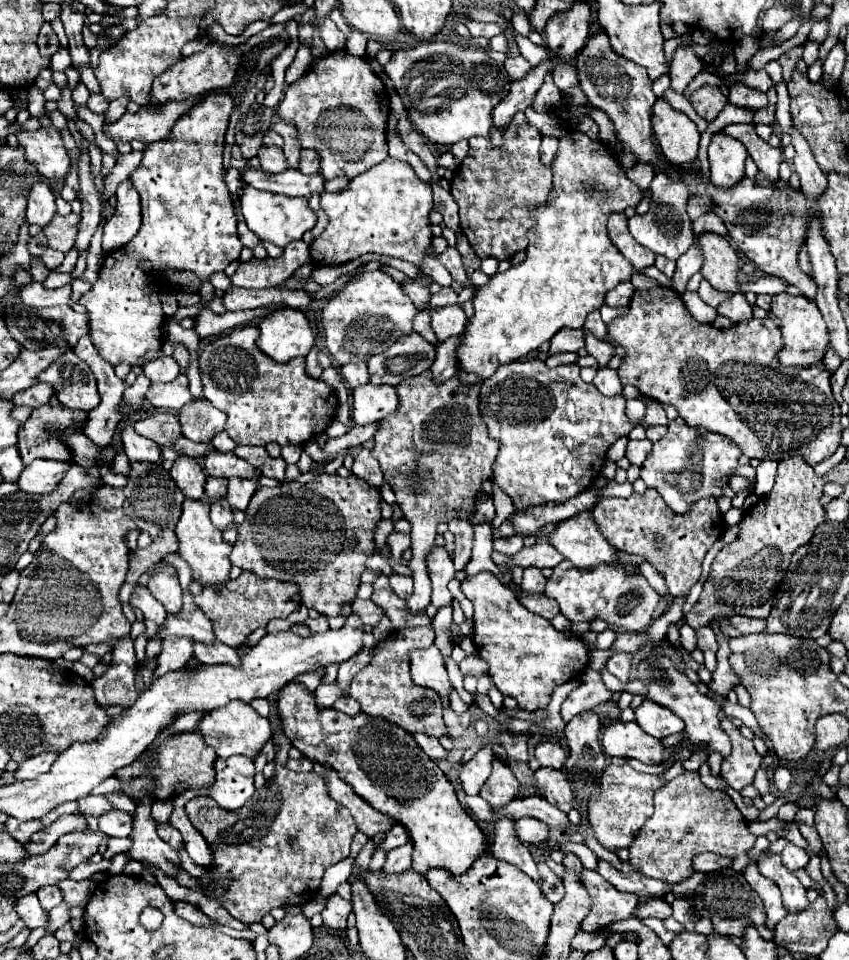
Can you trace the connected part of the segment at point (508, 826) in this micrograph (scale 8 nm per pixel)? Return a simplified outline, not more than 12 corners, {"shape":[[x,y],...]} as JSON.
{"shape":[[514,820],[496,822],[490,852],[542,884],[536,862],[520,842]]}

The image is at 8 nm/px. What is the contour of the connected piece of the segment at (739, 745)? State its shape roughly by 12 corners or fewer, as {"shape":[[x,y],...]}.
{"shape":[[731,720],[720,725],[732,743],[722,778],[742,790],[753,783],[762,758]]}

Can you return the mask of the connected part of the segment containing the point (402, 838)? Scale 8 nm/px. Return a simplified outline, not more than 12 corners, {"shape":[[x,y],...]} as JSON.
{"shape":[[396,824],[376,850],[390,852],[408,842],[406,828]]}

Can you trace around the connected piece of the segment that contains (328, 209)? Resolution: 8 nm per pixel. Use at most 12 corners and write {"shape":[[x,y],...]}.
{"shape":[[388,156],[322,192],[330,222],[316,266],[368,252],[416,266],[438,258],[466,278],[460,252],[430,252],[432,186]]}

